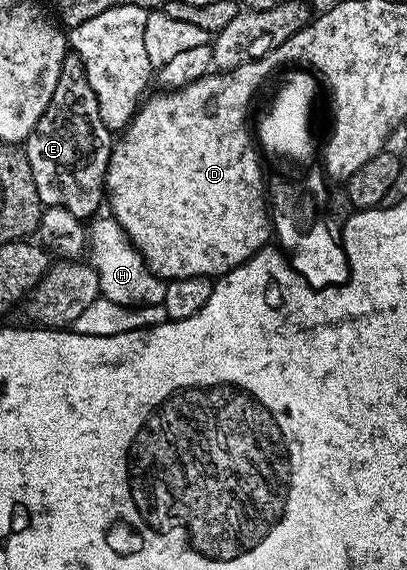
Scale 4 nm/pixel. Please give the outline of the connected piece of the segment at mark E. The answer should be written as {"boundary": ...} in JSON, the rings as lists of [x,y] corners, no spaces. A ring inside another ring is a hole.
{"boundary":[[[67,53],[64,57],[64,65],[60,65],[60,81],[56,81],[56,89],[52,93],[52,101],[48,101],[48,109],[44,109],[40,121],[34,126],[34,132],[27,137],[24,144],[28,165],[32,169],[32,177],[36,181],[36,189],[42,187],[40,201],[43,208],[60,206],[79,217],[94,217],[99,214],[100,204],[98,203],[98,195],[90,195],[90,203],[86,203],[86,199],[82,199],[82,195],[74,195],[74,191],[82,191],[82,183],[78,183],[78,171],[82,171],[82,167],[86,167],[86,151],[74,151],[74,143],[82,143],[82,139],[74,139],[74,135],[80,135],[78,131],[82,131],[82,127],[98,127],[98,131],[102,131],[102,126],[104,126],[104,121],[100,121],[100,105],[96,101],[96,93],[92,93],[92,85],[88,85],[88,73],[84,73],[84,61],[80,61],[78,55]],[[58,191],[70,191],[70,195],[74,195],[74,199],[66,199],[66,195],[58,195]]]}

